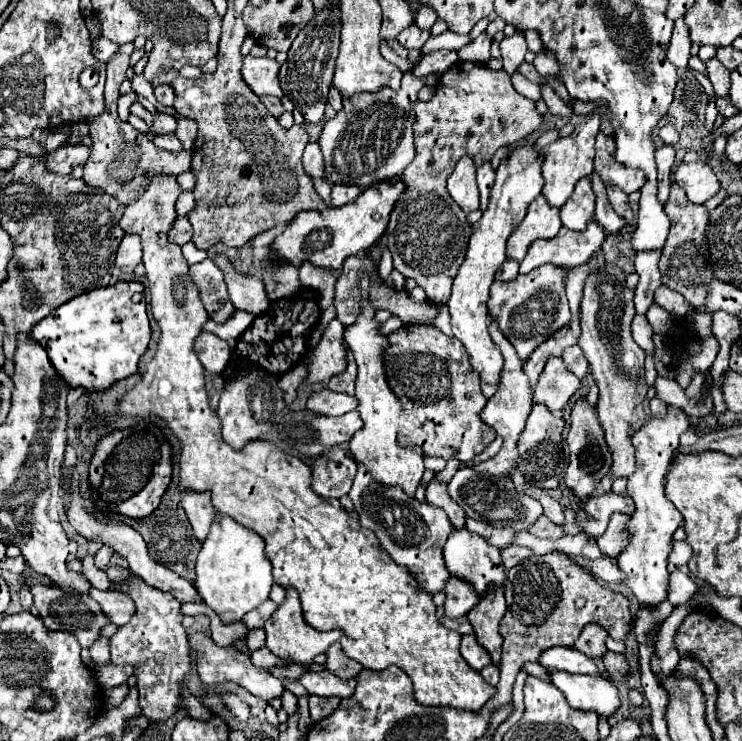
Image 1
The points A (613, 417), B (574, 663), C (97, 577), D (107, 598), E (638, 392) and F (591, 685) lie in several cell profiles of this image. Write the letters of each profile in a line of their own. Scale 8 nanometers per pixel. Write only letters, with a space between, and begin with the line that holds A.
A E
B
C
D
F

